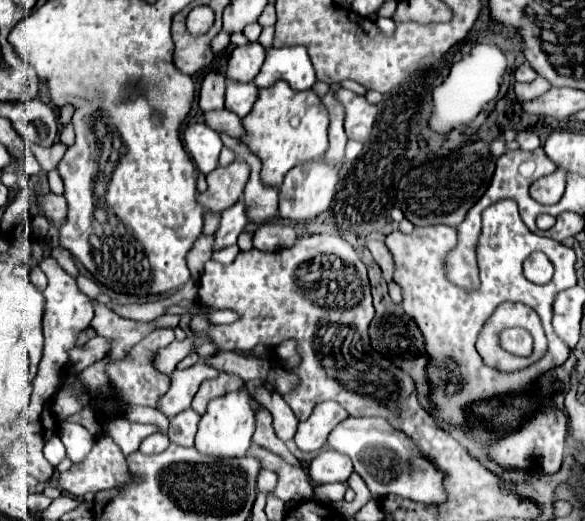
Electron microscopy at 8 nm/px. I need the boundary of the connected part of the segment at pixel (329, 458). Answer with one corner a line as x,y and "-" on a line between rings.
321,450
309,464
309,476
317,484
331,484
331,482
347,482
353,472
353,464
349,456
337,450

